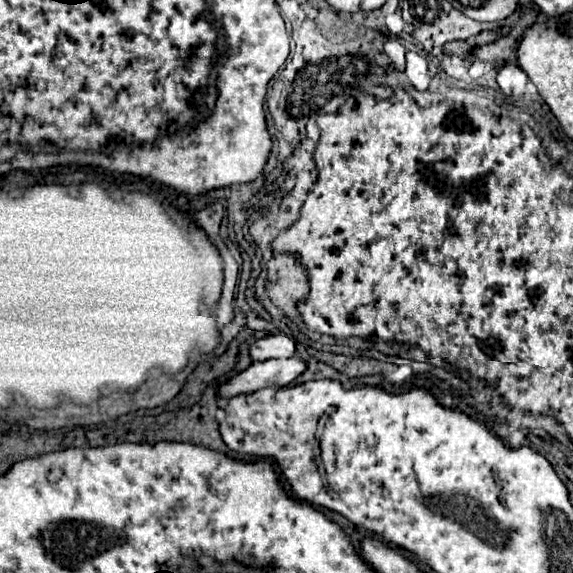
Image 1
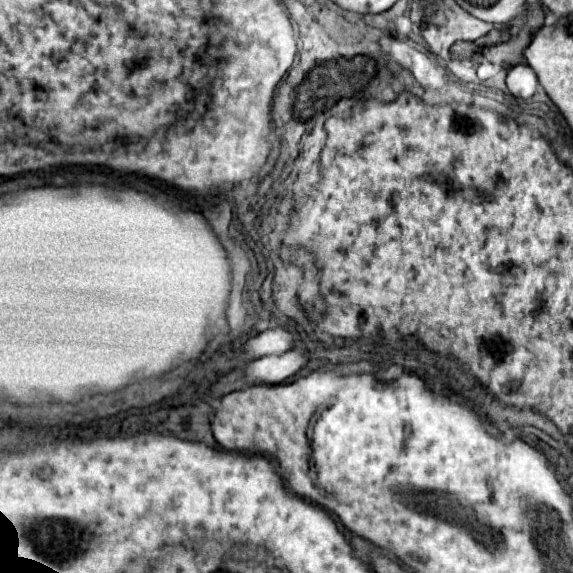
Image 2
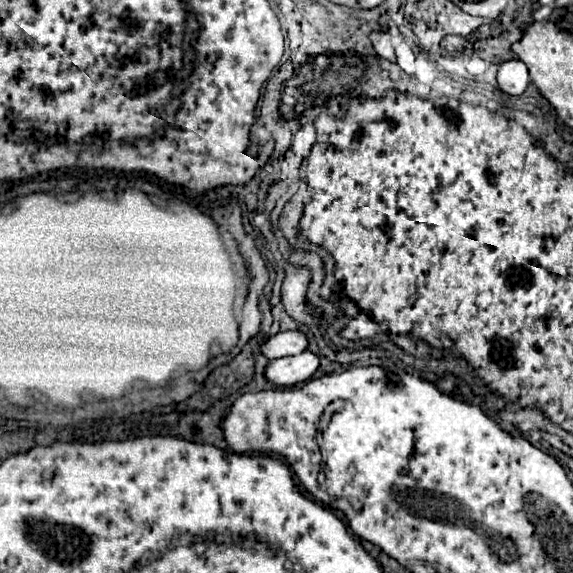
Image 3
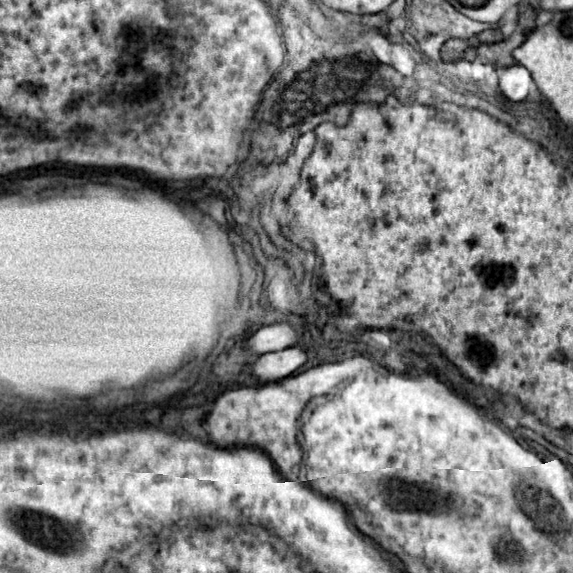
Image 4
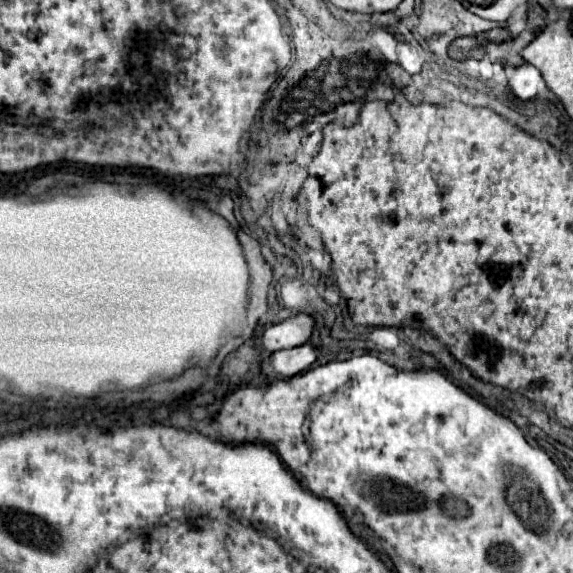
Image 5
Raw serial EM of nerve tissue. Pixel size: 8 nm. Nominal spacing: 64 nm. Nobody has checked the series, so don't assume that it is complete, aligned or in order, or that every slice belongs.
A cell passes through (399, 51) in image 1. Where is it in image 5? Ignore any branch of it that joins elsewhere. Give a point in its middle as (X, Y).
(384, 42)

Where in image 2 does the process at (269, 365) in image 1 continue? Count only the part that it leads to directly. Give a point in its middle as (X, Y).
(266, 370)

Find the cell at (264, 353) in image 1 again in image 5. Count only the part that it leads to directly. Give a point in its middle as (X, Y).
(295, 332)

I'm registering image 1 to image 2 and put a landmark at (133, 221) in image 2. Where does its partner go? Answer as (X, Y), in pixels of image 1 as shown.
(125, 219)

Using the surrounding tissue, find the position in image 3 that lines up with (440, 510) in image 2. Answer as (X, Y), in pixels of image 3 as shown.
(450, 515)

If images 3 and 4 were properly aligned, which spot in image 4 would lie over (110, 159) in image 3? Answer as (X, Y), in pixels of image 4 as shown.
(92, 155)

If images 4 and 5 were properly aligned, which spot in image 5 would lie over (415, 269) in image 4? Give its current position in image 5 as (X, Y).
(423, 268)

